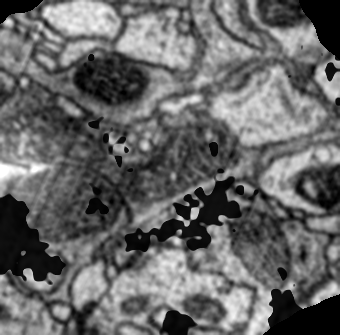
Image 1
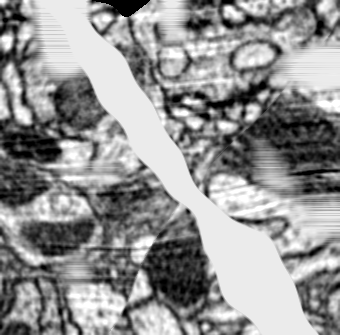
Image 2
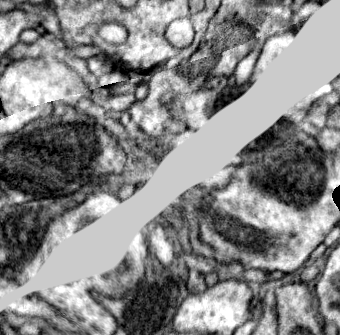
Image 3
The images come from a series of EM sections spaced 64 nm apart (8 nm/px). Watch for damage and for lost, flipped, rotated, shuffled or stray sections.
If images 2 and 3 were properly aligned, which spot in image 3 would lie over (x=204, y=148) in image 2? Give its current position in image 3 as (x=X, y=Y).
(x=105, y=127)

